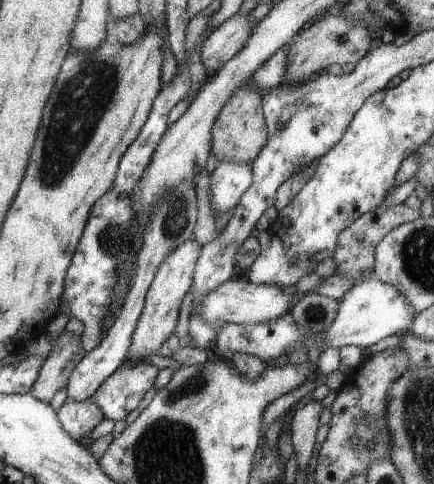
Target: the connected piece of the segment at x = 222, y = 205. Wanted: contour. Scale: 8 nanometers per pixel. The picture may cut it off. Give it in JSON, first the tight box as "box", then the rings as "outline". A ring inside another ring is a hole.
{"box":[210,163,254,217],"outline":[[[218,163],[210,177],[210,203],[214,215],[217,217],[235,209],[254,179],[252,166],[248,163]]]}

